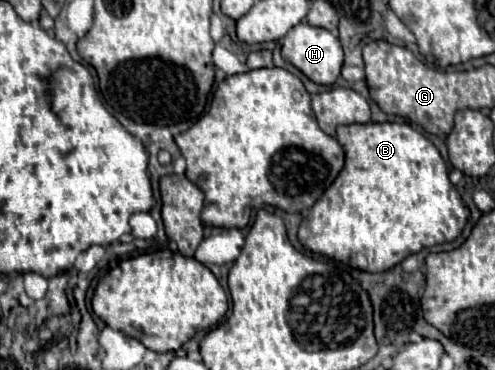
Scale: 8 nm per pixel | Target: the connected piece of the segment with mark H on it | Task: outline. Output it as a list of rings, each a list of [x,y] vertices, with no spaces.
[[[308,22],[296,24],[296,26],[284,36],[284,40],[282,40],[282,56],[284,56],[284,60],[288,60],[292,66],[296,66],[304,76],[308,76],[312,82],[324,84],[324,86],[330,86],[330,84],[336,82],[336,78],[340,76],[342,60],[344,60],[344,52],[342,52],[340,40],[338,40],[336,36],[332,36],[328,30],[310,26]]]

